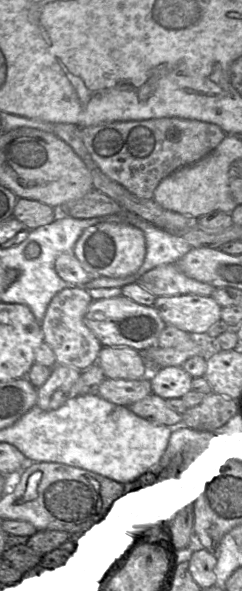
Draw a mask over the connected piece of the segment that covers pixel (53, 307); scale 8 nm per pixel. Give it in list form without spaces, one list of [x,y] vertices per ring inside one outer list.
[[[72,286],[58,292],[49,303],[41,327],[44,342],[53,350],[58,365],[71,366],[84,371],[97,363],[103,346],[84,322],[92,301],[91,295],[84,286]]]

